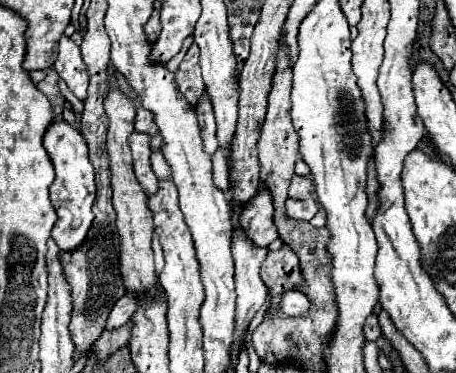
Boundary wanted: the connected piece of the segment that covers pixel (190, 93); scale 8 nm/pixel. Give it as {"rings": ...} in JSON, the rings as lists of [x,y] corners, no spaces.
{"rings":[[[195,43],[189,47],[189,51],[187,51],[185,59],[181,61],[175,75],[177,75],[179,91],[185,95],[185,99],[191,105],[195,105],[205,89],[203,79],[201,79],[201,67],[199,67],[199,47]]]}

